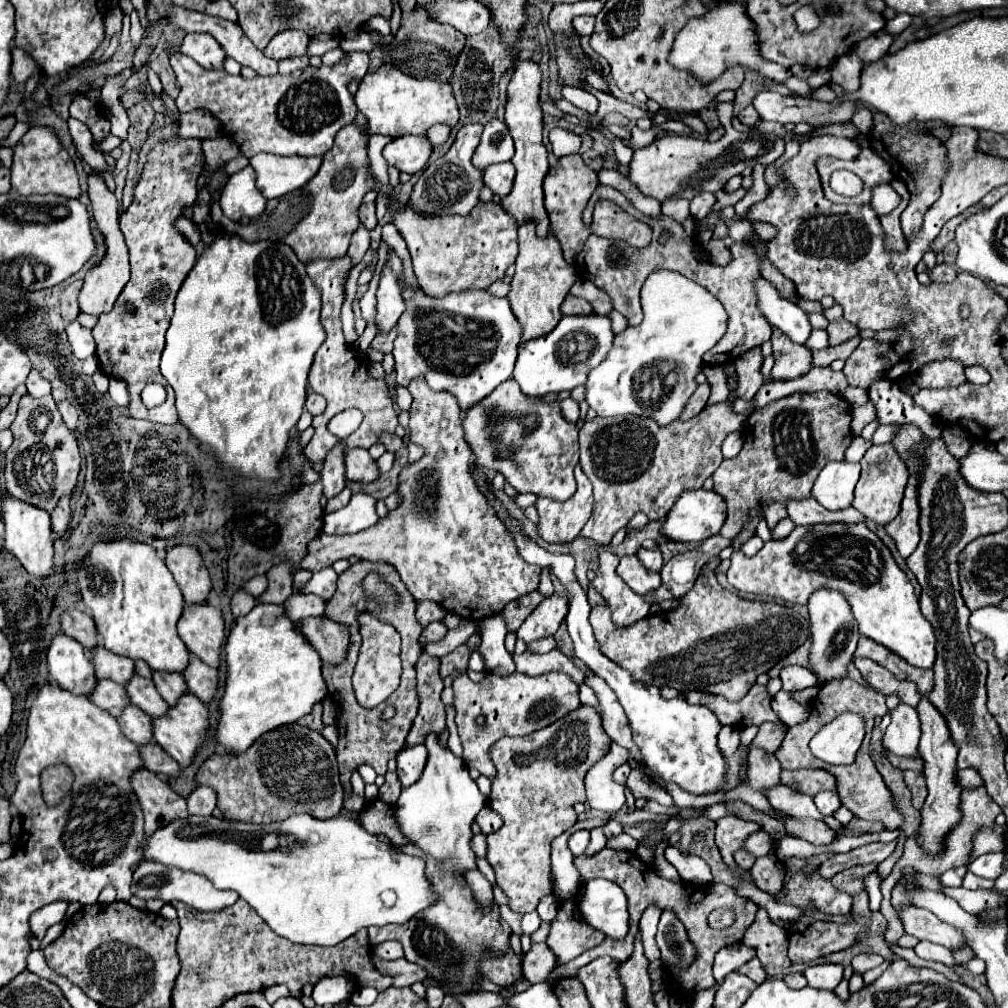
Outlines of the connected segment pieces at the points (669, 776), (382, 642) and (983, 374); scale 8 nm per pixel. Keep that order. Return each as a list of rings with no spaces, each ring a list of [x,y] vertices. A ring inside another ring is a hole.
[[[506,513],[504,517],[504,527],[512,535],[512,541],[516,543],[518,555],[526,563],[534,563],[542,569],[550,569],[550,573],[564,585],[566,597],[568,597],[568,615],[566,615],[566,625],[568,633],[574,641],[574,651],[576,655],[598,675],[602,677],[608,687],[616,693],[618,703],[624,707],[630,729],[632,729],[632,739],[636,747],[642,753],[642,763],[652,771],[654,783],[662,787],[664,783],[676,783],[680,789],[692,793],[692,795],[704,795],[704,793],[726,793],[728,791],[728,779],[726,779],[726,759],[718,747],[718,733],[722,731],[722,723],[708,711],[704,705],[690,705],[682,695],[676,699],[664,699],[660,695],[660,689],[654,685],[634,685],[634,679],[630,673],[622,667],[618,667],[614,661],[606,659],[598,643],[592,635],[592,627],[588,621],[590,615],[590,603],[586,597],[586,591],[580,587],[576,575],[574,575],[574,557],[564,555],[564,553],[550,553],[542,549],[534,539],[530,539],[524,533],[522,521]]]
[[[368,613],[360,615],[360,633],[362,633],[362,647],[360,647],[358,663],[354,667],[352,685],[358,703],[366,709],[372,709],[384,699],[388,699],[388,695],[396,691],[400,683],[400,635],[392,625],[382,623]]]
[[[974,365],[974,367],[968,367],[966,369],[966,379],[970,383],[988,383],[990,381],[990,373],[984,367]]]

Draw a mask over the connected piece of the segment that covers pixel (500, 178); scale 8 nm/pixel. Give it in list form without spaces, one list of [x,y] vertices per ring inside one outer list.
[[[510,161],[490,165],[484,171],[484,183],[492,189],[492,193],[496,193],[500,197],[510,193],[512,181],[514,181],[514,165]]]

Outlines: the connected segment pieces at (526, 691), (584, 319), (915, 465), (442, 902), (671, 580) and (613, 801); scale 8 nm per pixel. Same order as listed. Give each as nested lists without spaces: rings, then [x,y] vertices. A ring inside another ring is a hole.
[[[466,673],[454,677],[454,707],[456,707],[456,727],[464,747],[466,767],[478,769],[482,775],[492,779],[492,761],[488,759],[488,747],[504,735],[528,735],[550,725],[554,719],[560,719],[562,713],[572,711],[580,705],[578,685],[566,673],[544,673],[530,677],[524,673],[512,673],[500,677],[488,673],[480,683],[468,679]],[[484,715],[486,725],[478,725],[476,719]]]
[[[572,315],[572,317],[562,317],[556,329],[542,339],[530,339],[520,345],[518,351],[518,361],[514,367],[514,379],[520,385],[522,393],[528,397],[540,397],[544,393],[560,393],[560,391],[572,391],[578,385],[586,383],[588,373],[592,371],[592,353],[596,361],[602,361],[608,351],[612,349],[612,327],[610,327],[610,317],[602,315]],[[576,335],[588,335],[590,339],[596,339],[596,343],[570,343],[574,341]]]
[[[914,457],[908,463],[910,467],[910,481],[906,485],[906,493],[902,499],[902,509],[894,521],[884,525],[886,533],[894,539],[898,553],[906,559],[918,545],[920,541],[920,527],[918,527],[918,499],[916,499],[916,483],[918,483],[918,473],[920,473],[920,459]]]
[[[424,855],[424,859],[425,874],[428,881],[432,883],[432,891],[436,891],[438,895],[438,901],[432,903],[432,907],[426,907],[424,911],[420,911],[416,919],[404,925],[390,923],[386,927],[370,927],[368,929],[370,943],[378,945],[386,939],[396,939],[404,945],[404,957],[408,961],[422,965],[428,977],[436,979],[446,993],[458,995],[458,993],[476,991],[480,989],[476,985],[476,979],[480,977],[480,971],[478,971],[480,953],[484,949],[492,949],[496,953],[504,951],[504,947],[508,947],[510,943],[512,929],[500,917],[498,907],[494,907],[492,911],[480,911],[476,907],[470,887],[462,879],[452,877],[450,873],[442,875],[432,857]]]
[[[712,535],[706,541],[702,541],[700,549],[674,555],[660,571],[662,587],[666,587],[674,597],[686,595],[694,587],[694,581],[698,579],[702,565],[728,545],[730,539],[724,539],[722,535]]]
[[[618,743],[610,745],[608,755],[598,761],[592,771],[586,775],[586,795],[588,795],[588,805],[592,809],[604,811],[604,813],[614,813],[620,811],[624,805],[624,785],[618,785],[612,781],[612,771],[628,761],[628,749],[620,747]]]

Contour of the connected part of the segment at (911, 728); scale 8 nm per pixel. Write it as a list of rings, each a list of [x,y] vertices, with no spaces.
[[[900,703],[896,709],[890,709],[888,715],[892,721],[884,733],[884,747],[900,757],[918,755],[920,721],[916,709]]]

